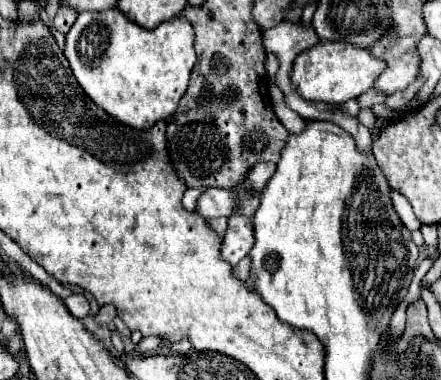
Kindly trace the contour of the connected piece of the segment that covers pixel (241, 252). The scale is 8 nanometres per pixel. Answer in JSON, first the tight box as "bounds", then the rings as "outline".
{"bounds":[222,216,254,266],"outline":[[[232,216],[228,220],[228,228],[222,236],[222,256],[224,262],[236,266],[252,248],[254,244],[254,232],[252,232],[252,218]]]}

